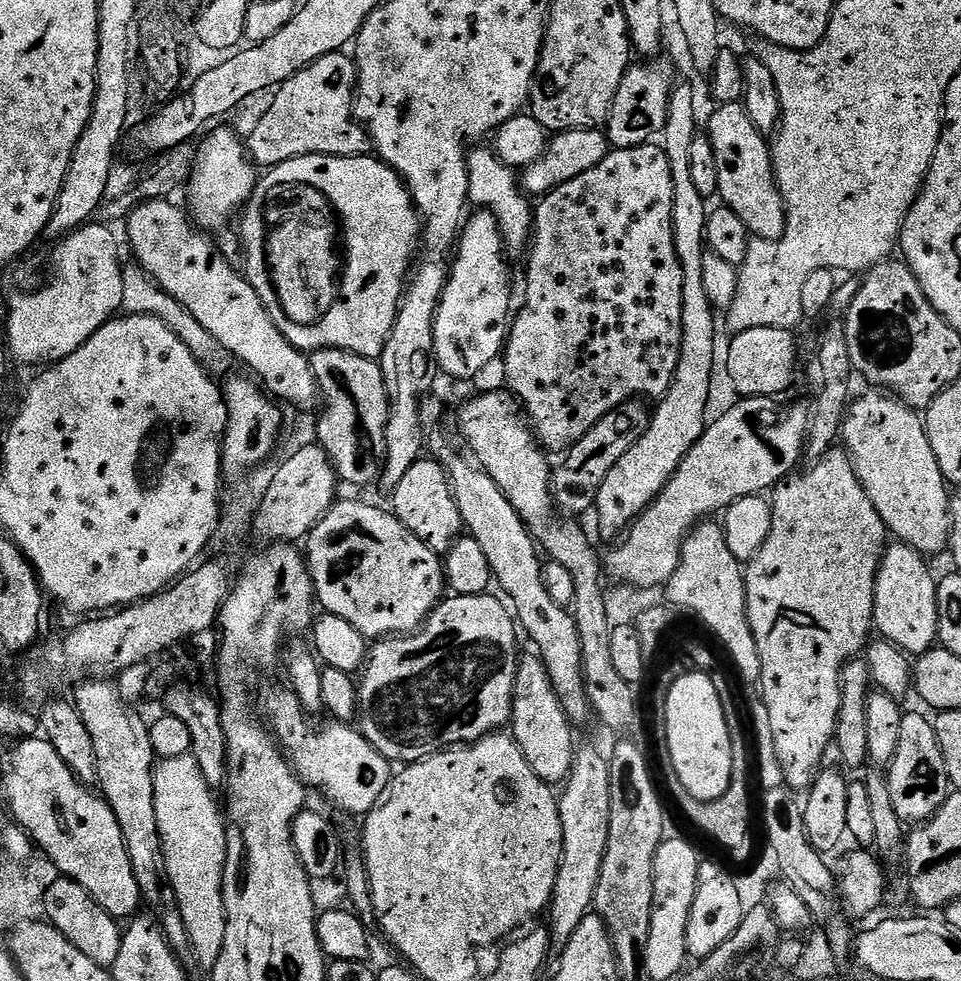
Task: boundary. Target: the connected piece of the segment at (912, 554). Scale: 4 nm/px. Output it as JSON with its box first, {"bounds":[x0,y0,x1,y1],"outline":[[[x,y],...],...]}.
{"bounds":[872,542,940,658],"outline":[[[892,542],[887,545],[884,561],[876,572],[872,615],[875,631],[912,658],[919,658],[931,650],[940,635],[936,597],[938,580],[935,575],[932,577],[932,572],[924,560],[927,559],[910,545]]]}

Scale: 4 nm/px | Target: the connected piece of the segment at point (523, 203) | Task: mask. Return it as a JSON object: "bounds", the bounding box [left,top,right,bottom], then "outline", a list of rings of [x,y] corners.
{"bounds":[468,147,534,249],"outline":[[[473,147],[468,153],[468,198],[473,205],[476,203],[477,209],[486,210],[495,218],[500,227],[500,234],[509,249],[520,247],[523,249],[529,243],[534,219],[533,205],[517,173],[505,166],[491,147],[476,149]]]}

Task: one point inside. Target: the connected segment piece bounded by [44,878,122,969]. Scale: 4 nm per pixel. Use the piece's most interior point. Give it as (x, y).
(97, 933)

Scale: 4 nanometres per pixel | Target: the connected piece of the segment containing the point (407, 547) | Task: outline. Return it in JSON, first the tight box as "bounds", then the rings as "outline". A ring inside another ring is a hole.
{"bounds":[306,499,446,638],"outline":[[[337,499],[327,514],[316,521],[306,537],[306,563],[316,587],[315,599],[325,613],[332,613],[356,627],[365,638],[411,634],[424,625],[446,592],[441,557],[422,542],[391,510],[383,512],[360,500]]]}

